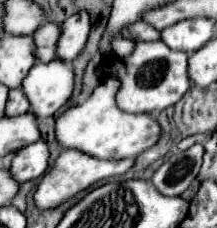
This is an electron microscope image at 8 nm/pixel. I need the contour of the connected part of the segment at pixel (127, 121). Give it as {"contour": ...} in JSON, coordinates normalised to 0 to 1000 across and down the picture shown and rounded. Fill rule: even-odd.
{"contour":[[[498,346],[396,443],[304,478],[258,522],[258,618],[295,654],[350,654],[442,697],[571,697],[618,689],[700,645],[737,601],[737,548],[691,504],[608,504],[535,469],[525,417],[544,390],[535,346]]]}

